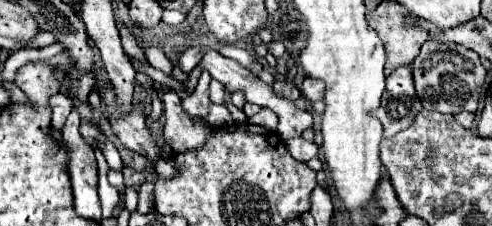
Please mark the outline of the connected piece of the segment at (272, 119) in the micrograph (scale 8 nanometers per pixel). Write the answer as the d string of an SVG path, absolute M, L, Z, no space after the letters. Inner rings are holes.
M262 108L255 116L248 118L248 123L256 124L270 132L275 132L278 126L278 117L272 110Z

